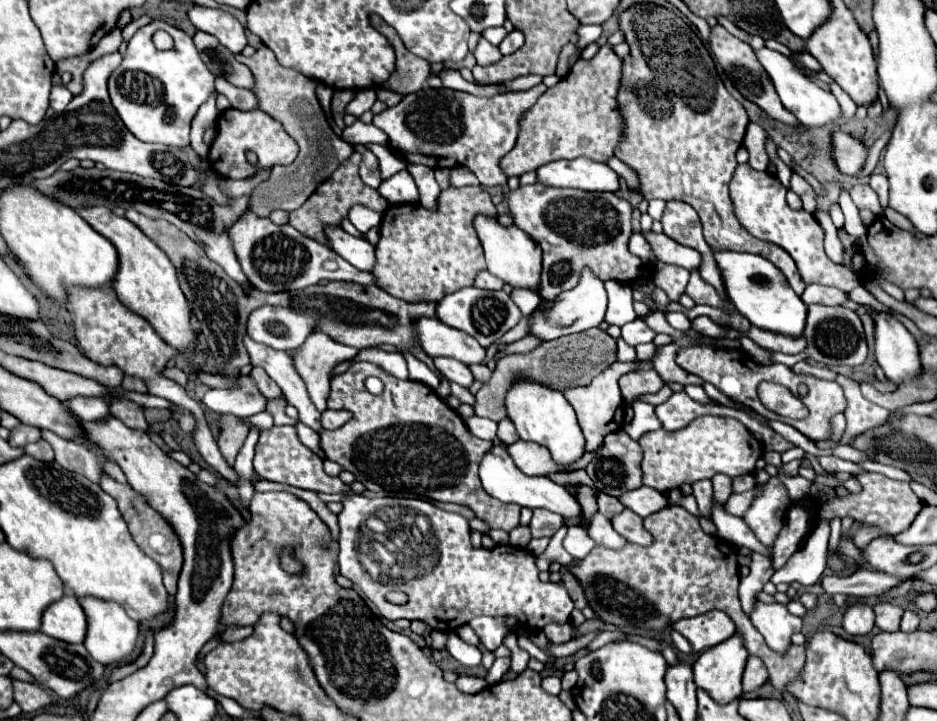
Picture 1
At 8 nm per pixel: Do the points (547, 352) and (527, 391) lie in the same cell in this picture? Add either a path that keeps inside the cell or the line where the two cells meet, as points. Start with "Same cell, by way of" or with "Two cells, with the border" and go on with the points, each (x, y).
Two cells, with the border (507, 418), (505, 398), (514, 383), (528, 380), (563, 392)

